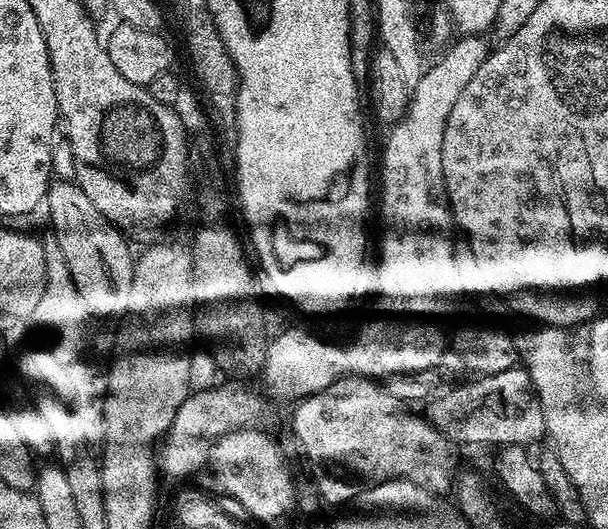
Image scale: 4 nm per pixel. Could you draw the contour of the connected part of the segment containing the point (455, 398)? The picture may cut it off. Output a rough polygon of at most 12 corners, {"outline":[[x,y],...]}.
{"outline":[[524,367],[427,401],[457,446],[531,446],[546,418]]}

